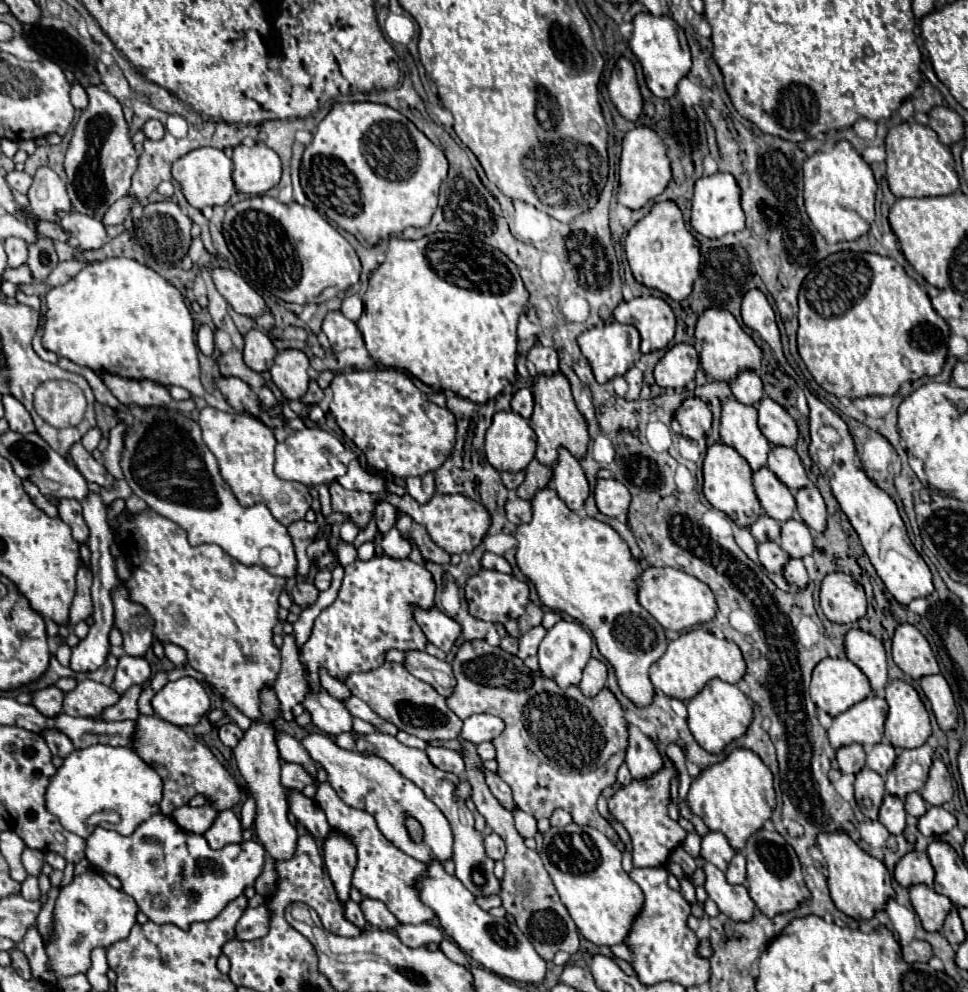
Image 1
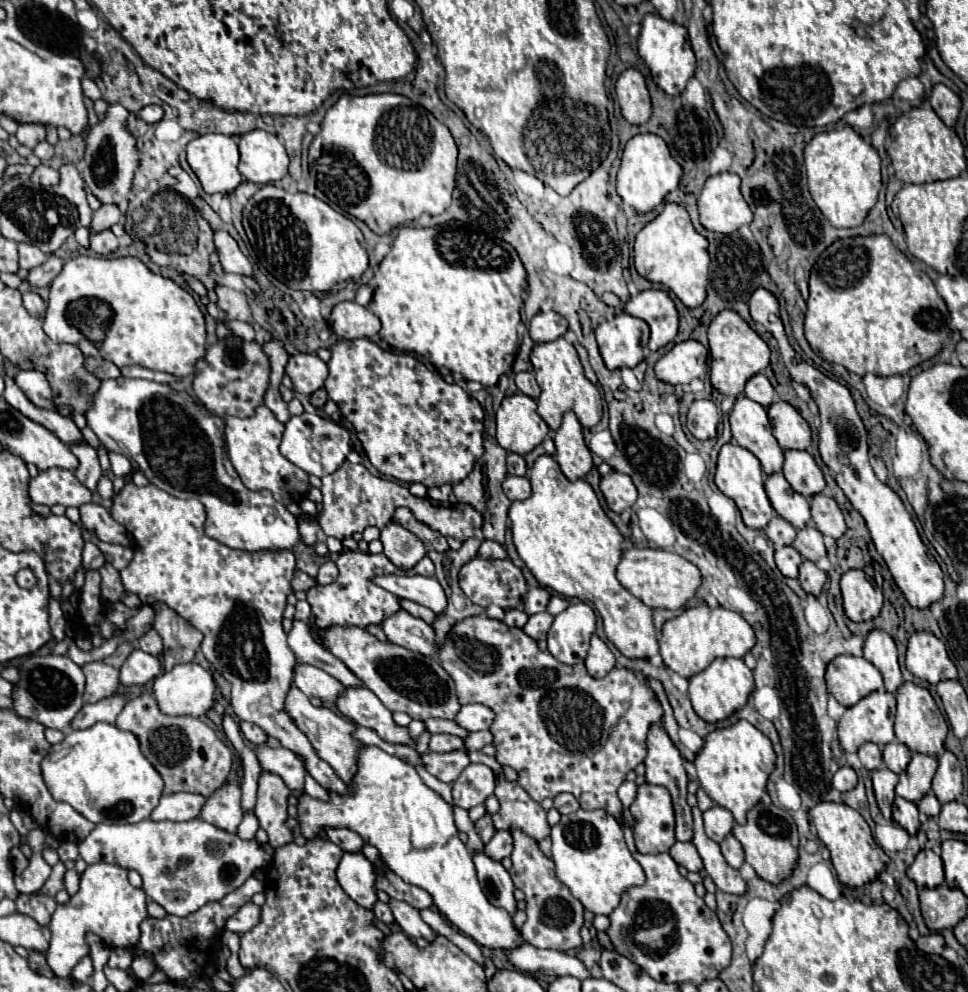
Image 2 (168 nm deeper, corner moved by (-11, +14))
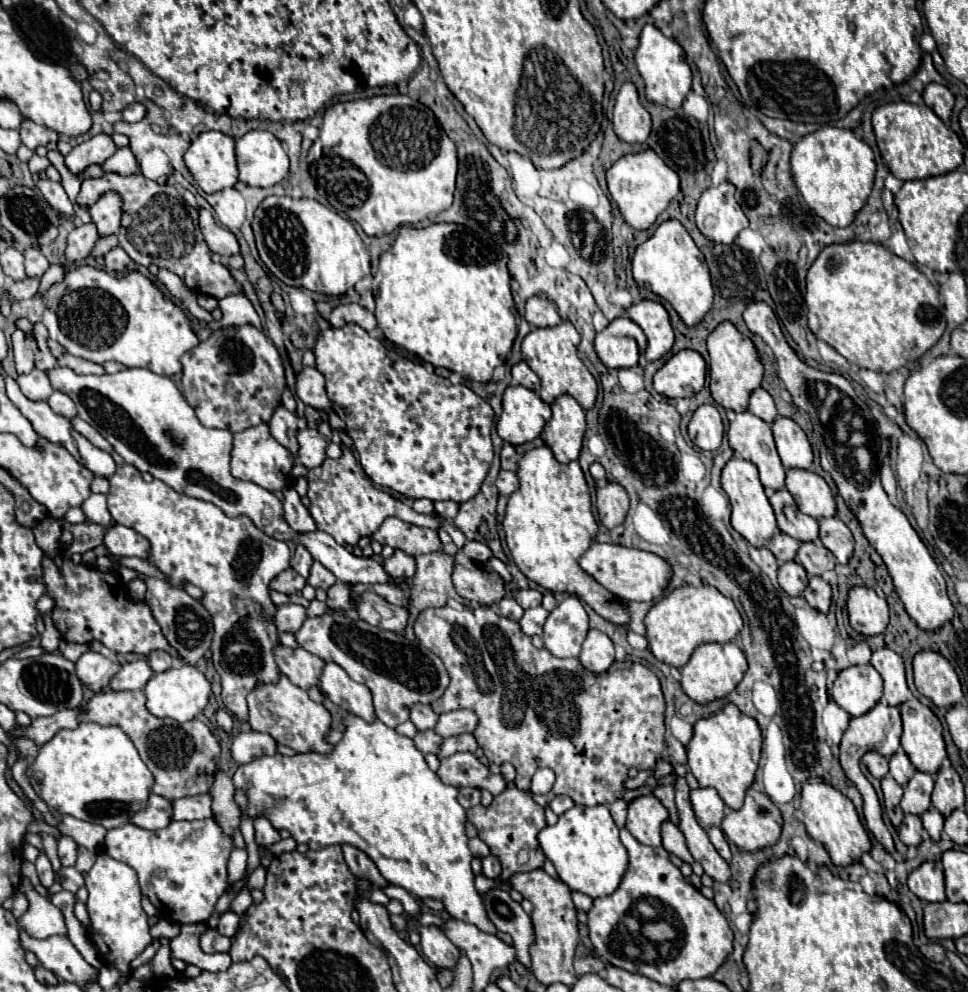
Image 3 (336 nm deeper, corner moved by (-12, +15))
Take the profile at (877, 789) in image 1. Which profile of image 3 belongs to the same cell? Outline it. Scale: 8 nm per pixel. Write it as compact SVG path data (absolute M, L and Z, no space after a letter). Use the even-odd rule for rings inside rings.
M887 775L883 781L881 781L881 787L883 787L883 795L885 795L885 811L893 823L895 829L899 829L901 821L903 821L903 811L899 809L899 801L903 797L903 787L895 783L895 779L891 775Z

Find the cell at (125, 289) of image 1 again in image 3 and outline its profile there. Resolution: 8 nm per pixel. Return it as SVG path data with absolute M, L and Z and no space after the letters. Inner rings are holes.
M89 265L73 267L67 271L65 281L55 283L45 295L45 313L43 325L49 331L49 337L65 347L75 357L105 363L117 361L125 367L145 367L153 373L170 377L181 371L181 355L195 345L199 345L197 335L191 329L191 323L181 307L177 307L171 299L167 299L147 277L141 273L125 273L115 275L107 273L105 269L95 269Z

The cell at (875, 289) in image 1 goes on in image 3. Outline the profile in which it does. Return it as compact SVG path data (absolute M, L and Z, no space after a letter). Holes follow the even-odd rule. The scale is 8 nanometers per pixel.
M851 241L827 245L809 267L805 303L809 307L809 329L819 339L837 349L849 363L877 373L891 373L901 369L907 361L919 359L945 331L945 315L937 289L917 267L897 257L881 243Z

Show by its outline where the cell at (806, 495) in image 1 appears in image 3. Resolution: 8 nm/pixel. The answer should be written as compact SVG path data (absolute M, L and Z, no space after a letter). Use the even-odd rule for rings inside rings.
M829 517L829 519L819 519L819 527L821 527L819 539L823 547L835 555L837 563L847 565L855 547L853 535L847 529L847 525L839 517Z

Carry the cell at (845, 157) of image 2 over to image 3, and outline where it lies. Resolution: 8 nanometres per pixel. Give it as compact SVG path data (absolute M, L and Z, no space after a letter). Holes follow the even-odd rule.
M824 125L813 133L807 133L793 145L791 177L811 211L815 211L829 225L847 227L853 223L857 211L865 205L871 193L875 157L871 147L863 139L857 139L851 129Z

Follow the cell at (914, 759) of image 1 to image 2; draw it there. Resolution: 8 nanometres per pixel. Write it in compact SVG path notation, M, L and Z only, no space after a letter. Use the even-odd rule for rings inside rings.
M912 754L908 768L898 778L896 794L910 802L918 802L924 794L930 792L930 782L936 774L936 768L938 768L936 756Z

